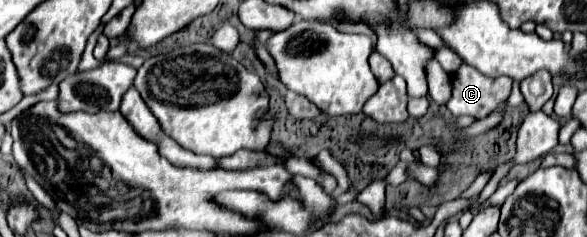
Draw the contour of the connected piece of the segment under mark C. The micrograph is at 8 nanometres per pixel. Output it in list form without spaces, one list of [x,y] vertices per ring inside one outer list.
[[[461,64],[459,70],[451,74],[451,98],[445,106],[453,116],[485,118],[501,100],[509,98],[511,84],[513,80],[507,76],[489,78]]]

